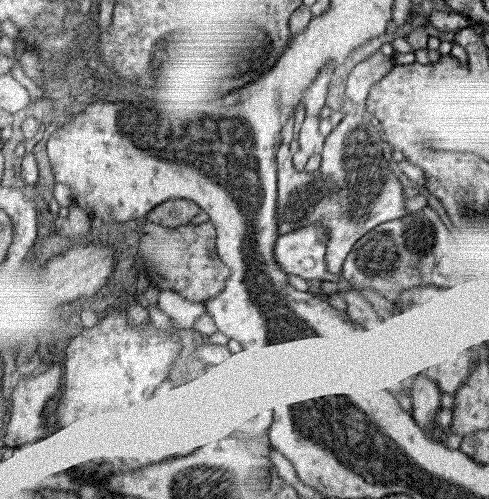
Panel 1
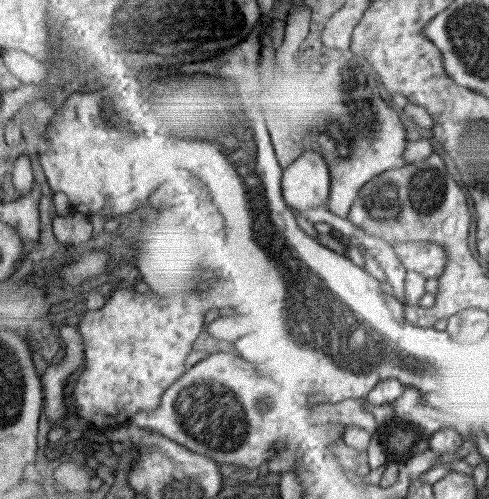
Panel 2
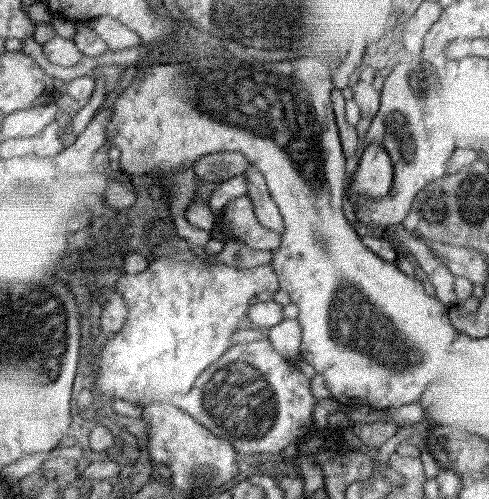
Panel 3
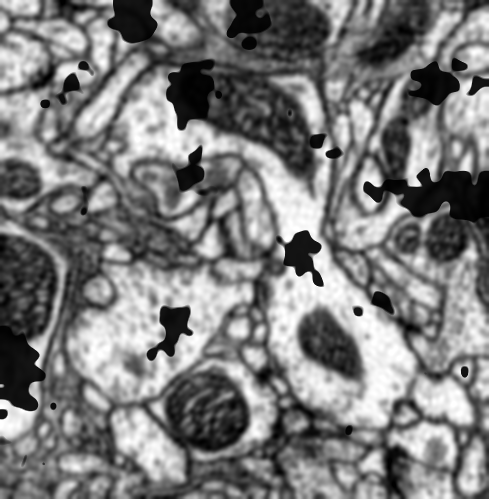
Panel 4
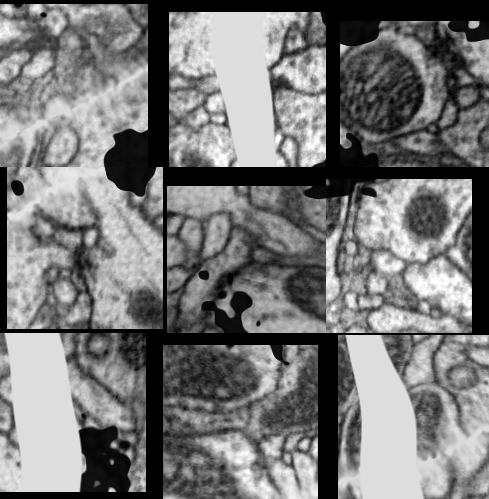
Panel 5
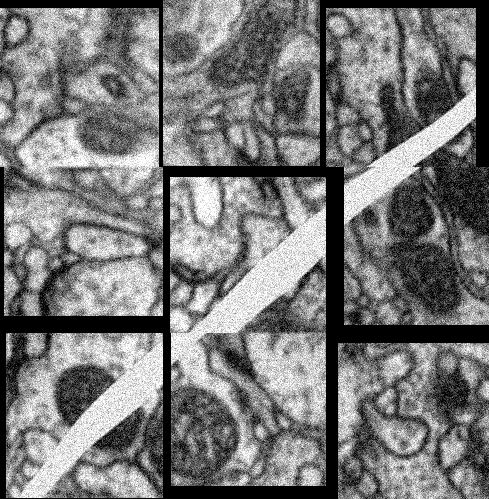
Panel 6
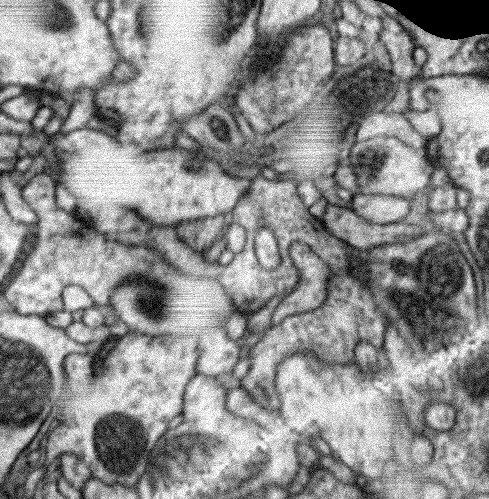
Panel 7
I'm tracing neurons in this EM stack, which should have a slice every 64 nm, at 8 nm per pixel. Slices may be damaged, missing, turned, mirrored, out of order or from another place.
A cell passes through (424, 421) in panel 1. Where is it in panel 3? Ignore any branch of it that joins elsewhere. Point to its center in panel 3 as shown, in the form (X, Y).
(463, 288)

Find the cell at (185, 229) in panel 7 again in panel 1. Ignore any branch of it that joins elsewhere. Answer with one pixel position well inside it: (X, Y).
(171, 214)

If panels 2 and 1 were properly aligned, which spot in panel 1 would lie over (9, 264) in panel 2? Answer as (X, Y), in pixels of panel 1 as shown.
(6, 257)

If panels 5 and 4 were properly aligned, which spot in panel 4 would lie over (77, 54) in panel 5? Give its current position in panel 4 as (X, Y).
(135, 206)

